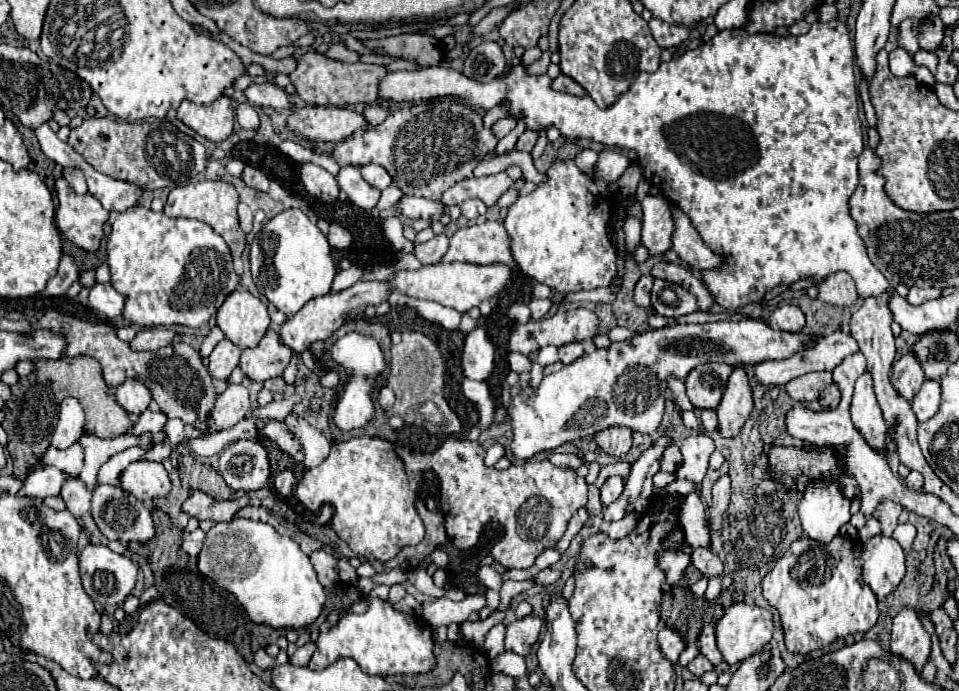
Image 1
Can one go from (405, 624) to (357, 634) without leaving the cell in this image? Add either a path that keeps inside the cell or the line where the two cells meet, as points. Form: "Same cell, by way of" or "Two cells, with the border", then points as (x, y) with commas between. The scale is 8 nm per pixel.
Same cell, by way of (382, 639)

